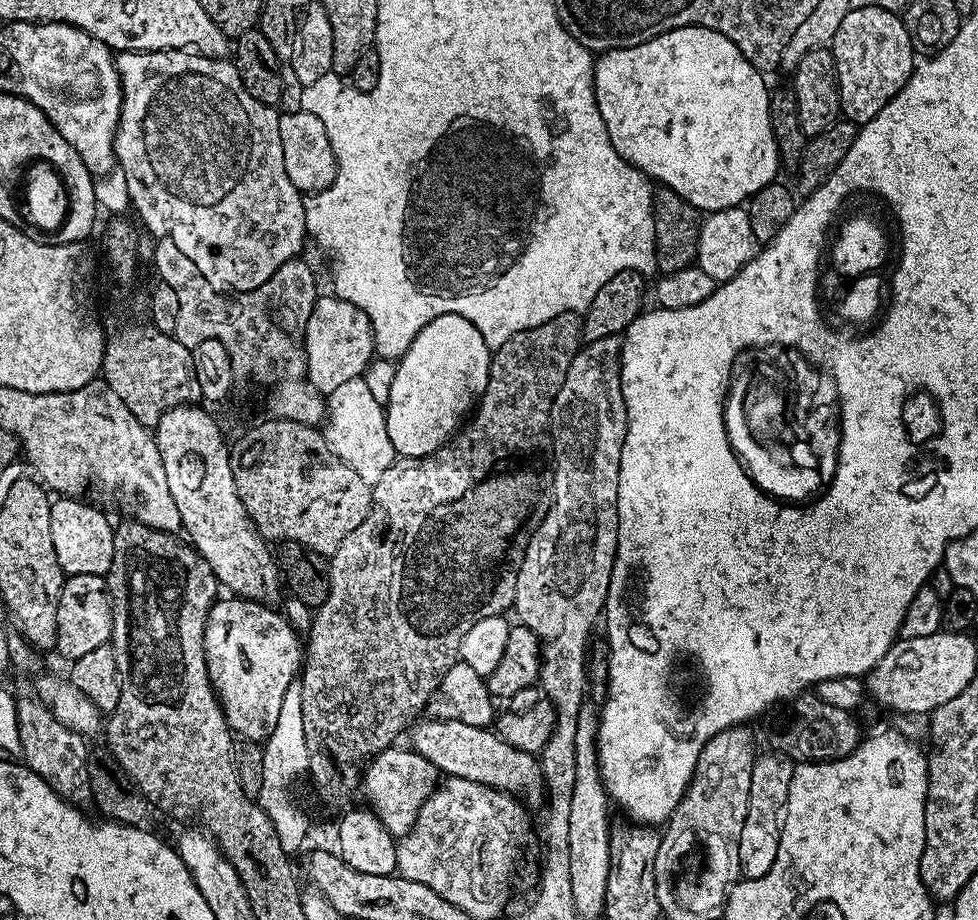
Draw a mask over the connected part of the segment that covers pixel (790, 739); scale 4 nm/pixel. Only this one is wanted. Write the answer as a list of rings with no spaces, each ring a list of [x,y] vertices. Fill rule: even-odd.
[[[804,694],[793,699],[790,707],[792,709],[772,732],[771,747],[786,754],[796,764],[826,764],[830,760],[841,760],[859,746],[862,733],[853,713],[838,710],[838,706],[822,702],[822,698],[815,694]]]

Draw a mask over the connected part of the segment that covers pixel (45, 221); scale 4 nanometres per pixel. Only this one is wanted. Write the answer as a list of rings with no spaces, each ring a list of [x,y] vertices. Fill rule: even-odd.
[[[28,156],[24,164],[16,172],[16,180],[12,180],[12,209],[16,211],[16,220],[12,223],[15,228],[22,230],[26,238],[35,238],[45,242],[57,240],[68,232],[66,218],[72,208],[72,188],[68,188],[68,176],[64,176],[60,164],[56,160],[48,160],[48,156]]]

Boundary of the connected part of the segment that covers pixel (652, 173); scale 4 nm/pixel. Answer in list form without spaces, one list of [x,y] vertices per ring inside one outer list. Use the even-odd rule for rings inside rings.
[[[695,24],[658,34],[638,46],[599,53],[594,60],[592,85],[598,114],[606,122],[614,150],[657,185],[674,190],[707,214],[741,207],[758,190],[773,183],[776,171],[781,171],[771,129],[770,88],[760,76],[761,69],[755,68],[730,38]]]

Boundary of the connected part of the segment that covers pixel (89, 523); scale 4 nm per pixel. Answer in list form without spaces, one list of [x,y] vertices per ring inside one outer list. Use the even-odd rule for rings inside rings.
[[[60,498],[53,503],[50,538],[54,538],[54,554],[58,554],[60,568],[68,576],[94,574],[107,577],[114,558],[114,524],[98,509],[82,501],[80,498]]]

